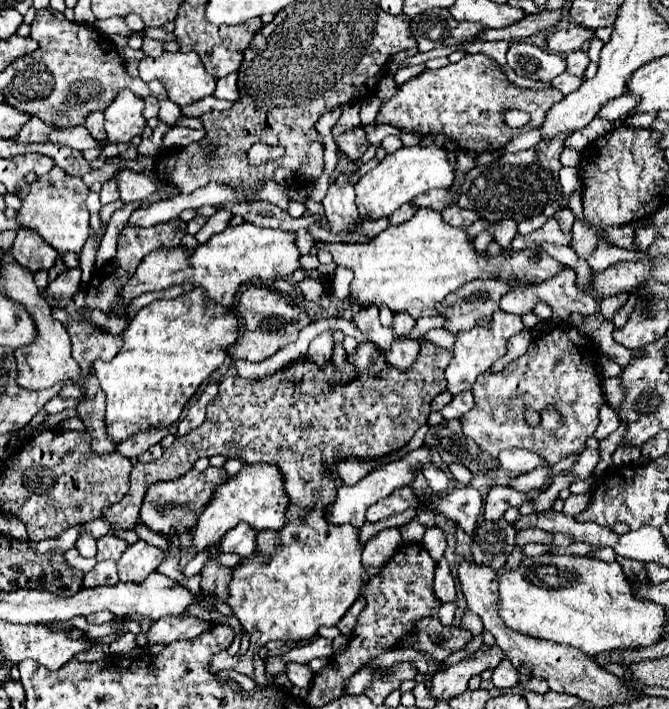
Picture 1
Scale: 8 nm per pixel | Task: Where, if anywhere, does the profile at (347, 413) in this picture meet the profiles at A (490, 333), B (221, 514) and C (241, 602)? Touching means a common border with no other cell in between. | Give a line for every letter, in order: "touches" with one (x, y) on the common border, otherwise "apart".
A: touches (446, 368)
B: touches (283, 481)
C: touches (304, 510)

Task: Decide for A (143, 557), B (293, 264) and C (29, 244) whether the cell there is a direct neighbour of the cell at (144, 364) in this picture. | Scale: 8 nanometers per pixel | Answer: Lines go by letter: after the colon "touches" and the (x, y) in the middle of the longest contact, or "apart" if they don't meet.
A: apart
B: touches (212, 299)
C: apart

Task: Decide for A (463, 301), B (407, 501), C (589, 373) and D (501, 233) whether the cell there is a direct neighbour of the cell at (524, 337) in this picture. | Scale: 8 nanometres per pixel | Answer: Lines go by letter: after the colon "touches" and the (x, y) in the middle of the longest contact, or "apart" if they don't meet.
A: apart
B: apart
C: touches (513, 359)
D: apart

